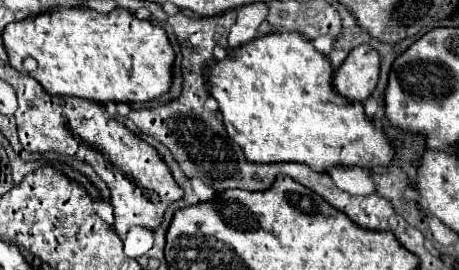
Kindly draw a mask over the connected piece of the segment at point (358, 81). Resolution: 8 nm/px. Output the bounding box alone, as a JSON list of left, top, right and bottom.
[335,45,381,101]

